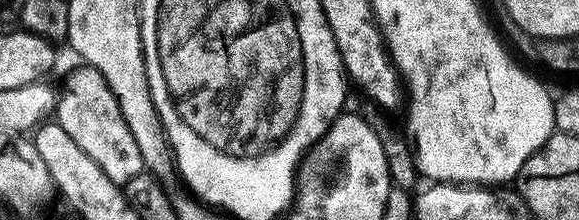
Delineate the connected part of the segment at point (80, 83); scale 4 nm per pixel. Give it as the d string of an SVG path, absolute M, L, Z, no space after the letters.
M86 64L79 67L63 82L62 92L57 98L57 125L65 128L69 136L113 180L122 188L133 176L144 173L145 163L141 156L141 148L137 148L137 140L133 140L133 132L129 132L129 124L125 124L125 116L121 116L119 99L113 96L105 76L97 72L97 68Z

